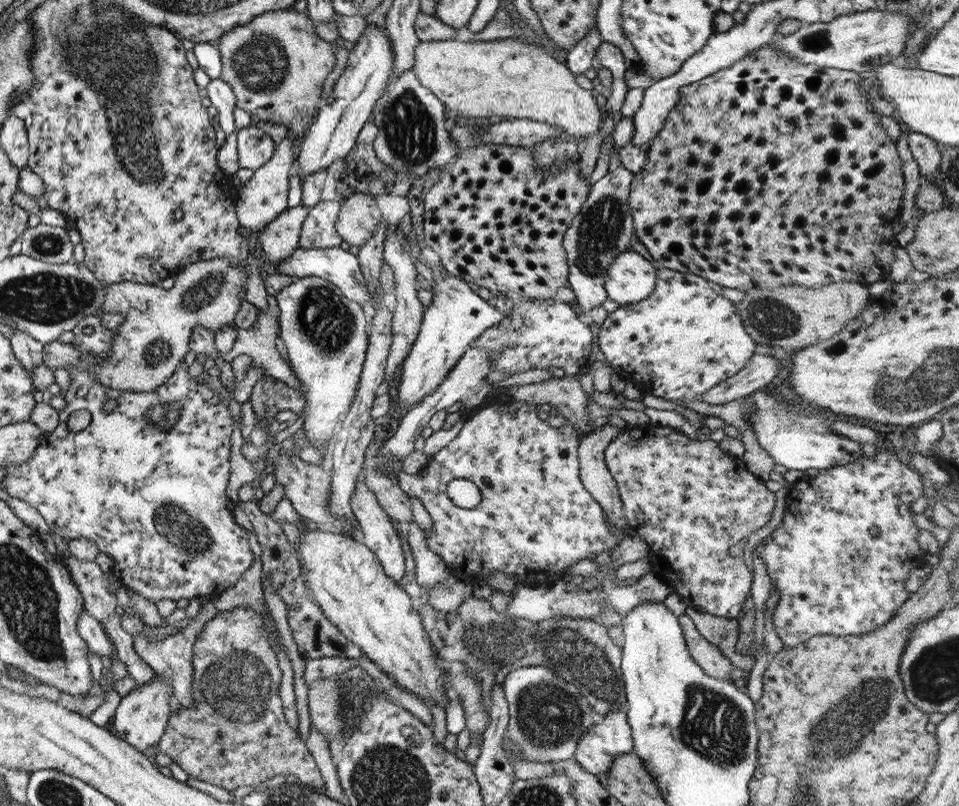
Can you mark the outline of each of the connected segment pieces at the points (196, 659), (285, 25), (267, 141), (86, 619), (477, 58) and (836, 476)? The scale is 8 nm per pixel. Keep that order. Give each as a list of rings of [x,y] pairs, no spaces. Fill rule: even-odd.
[[[249,607],[217,611],[206,620],[192,646],[193,708],[176,707],[157,749],[188,777],[235,790],[282,774],[324,790],[324,782],[303,739],[285,722],[278,693],[282,672],[267,643],[260,614]]]
[[[291,8],[265,12],[254,16],[243,26],[225,31],[215,43],[221,63],[218,77],[231,88],[236,107],[245,110],[252,118],[285,126],[288,134],[294,138],[295,155],[308,129],[304,122],[311,124],[311,120],[316,115],[317,109],[322,104],[319,96],[321,96],[323,81],[335,66],[335,50],[326,40],[318,37],[314,25],[305,12],[299,13]]]
[[[245,127],[236,131],[236,153],[239,168],[255,170],[273,154],[273,141],[257,127]]]
[[[83,607],[77,613],[76,631],[92,653],[108,656],[111,652],[112,645],[104,633],[102,624]]]
[[[455,39],[425,41],[414,48],[411,70],[421,86],[428,88],[442,103],[447,113],[456,118],[500,116],[503,118],[526,118],[544,122],[575,136],[589,136],[599,129],[601,112],[595,103],[594,92],[575,83],[574,74],[563,62],[543,52],[539,47],[519,39],[462,42]]]
[[[876,448],[873,458],[861,455],[855,462],[847,463],[834,468],[821,469],[817,476],[803,476],[799,481],[791,484],[786,494],[783,517],[780,526],[770,535],[766,536],[755,548],[754,552],[760,556],[765,564],[765,572],[769,577],[770,588],[777,590],[777,604],[771,612],[771,624],[777,638],[781,641],[782,648],[793,648],[800,642],[809,640],[816,634],[834,634],[835,636],[845,636],[853,634],[864,634],[871,632],[878,626],[883,626],[892,619],[896,610],[909,599],[910,593],[905,591],[903,581],[909,572],[919,568],[925,562],[927,552],[920,549],[918,545],[918,528],[913,525],[911,519],[911,504],[923,493],[923,482],[917,471],[909,469],[907,465],[901,463],[901,460],[893,453],[886,452],[885,449]],[[869,528],[877,528],[878,534],[869,532]]]

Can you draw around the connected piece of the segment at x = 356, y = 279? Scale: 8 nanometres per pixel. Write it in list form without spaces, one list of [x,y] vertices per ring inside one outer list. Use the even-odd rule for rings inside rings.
[[[297,247],[288,259],[275,265],[275,272],[297,279],[313,276],[327,280],[333,287],[339,289],[345,298],[356,302],[361,307],[365,302],[372,306],[374,296],[368,294],[367,281],[361,273],[361,265],[357,257],[339,247],[307,250]]]

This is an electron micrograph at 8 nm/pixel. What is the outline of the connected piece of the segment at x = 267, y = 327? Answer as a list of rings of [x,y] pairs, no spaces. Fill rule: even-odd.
[[[261,310],[257,317],[259,327],[257,330],[237,332],[235,343],[229,351],[229,360],[233,356],[247,355],[252,358],[251,366],[261,366],[266,376],[271,376],[285,382],[293,390],[302,394],[302,386],[295,378],[294,372],[289,368],[287,361],[282,359],[274,346],[278,337],[277,318],[270,315],[269,310]]]

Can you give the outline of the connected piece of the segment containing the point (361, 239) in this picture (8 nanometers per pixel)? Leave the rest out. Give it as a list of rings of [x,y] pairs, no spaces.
[[[353,193],[339,203],[339,213],[333,224],[337,236],[350,246],[363,247],[382,220],[375,200],[371,195]]]

